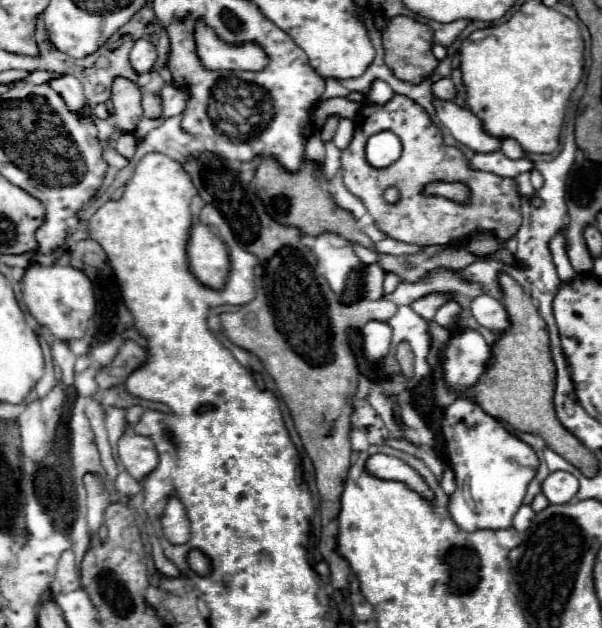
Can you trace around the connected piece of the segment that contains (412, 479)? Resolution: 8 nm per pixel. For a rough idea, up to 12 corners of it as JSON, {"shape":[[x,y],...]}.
{"shape":[[376,454],[368,472],[378,478],[408,480],[412,490],[428,494],[416,470],[398,458]]}

